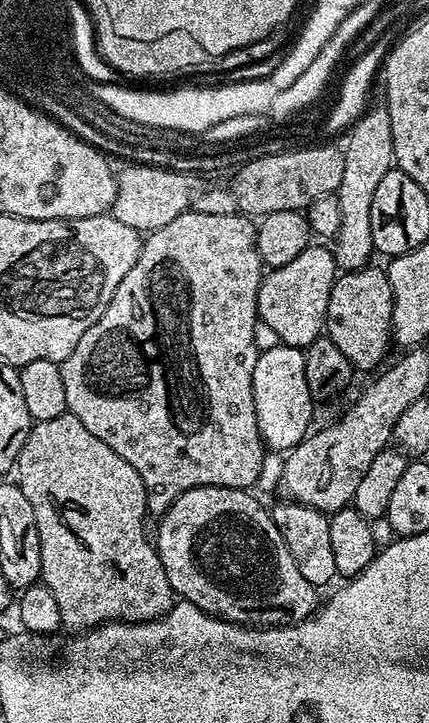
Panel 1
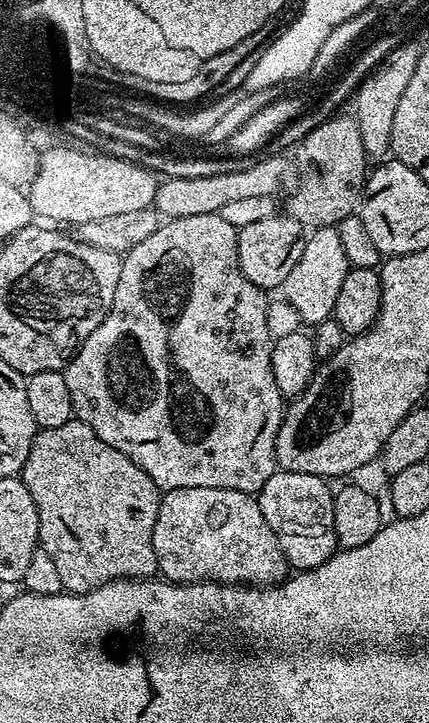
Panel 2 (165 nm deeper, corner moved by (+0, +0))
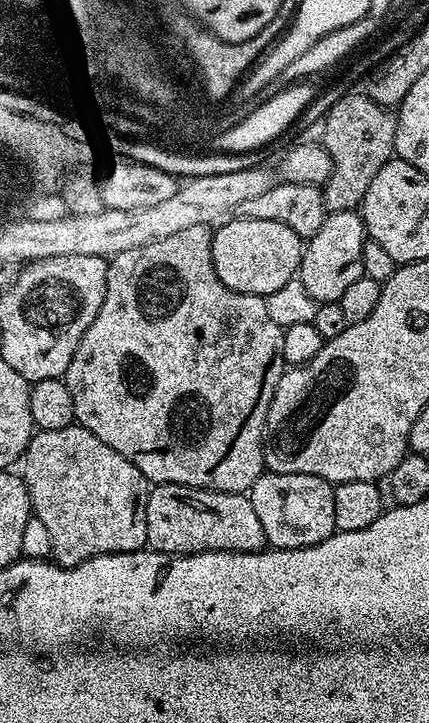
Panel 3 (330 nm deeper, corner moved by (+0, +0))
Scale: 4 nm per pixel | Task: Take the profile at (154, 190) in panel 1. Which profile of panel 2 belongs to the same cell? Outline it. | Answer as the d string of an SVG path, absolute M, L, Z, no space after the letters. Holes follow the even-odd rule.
M268 154L265 160L249 163L246 170L234 170L234 174L209 174L202 178L165 179L157 187L155 211L161 217L190 218L190 214L210 214L220 212L229 202L245 198L275 197L280 183L284 180L284 159L280 154Z

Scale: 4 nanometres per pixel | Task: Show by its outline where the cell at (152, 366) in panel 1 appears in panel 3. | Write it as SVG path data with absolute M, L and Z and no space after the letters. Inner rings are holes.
M207 224L190 226L186 230L178 230L178 234L170 234L170 238L158 238L141 248L126 250L122 254L111 257L106 278L106 298L102 298L102 306L90 322L86 334L82 334L82 342L78 342L78 350L74 350L74 358L70 358L70 366L62 377L70 390L73 399L75 423L81 424L90 434L102 438L106 446L118 450L153 485L181 484L191 488L206 488L209 492L247 493L254 486L259 476L264 475L264 423L270 402L274 398L274 390L285 374L286 365L282 354L281 328L267 309L265 297L251 296L245 292L230 290L218 278L212 261L213 229Z

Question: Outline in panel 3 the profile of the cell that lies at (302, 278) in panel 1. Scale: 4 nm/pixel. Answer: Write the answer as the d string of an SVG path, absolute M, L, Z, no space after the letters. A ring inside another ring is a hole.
M356 210L328 212L317 232L307 237L304 257L300 260L298 281L316 304L339 302L347 287L353 282L358 282L358 278L364 275L362 250L365 239L364 218Z

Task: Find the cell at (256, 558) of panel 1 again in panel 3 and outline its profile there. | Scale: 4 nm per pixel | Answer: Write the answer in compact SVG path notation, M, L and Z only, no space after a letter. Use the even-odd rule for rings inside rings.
M157 484L148 493L146 502L147 547L154 552L192 556L196 552L259 552L265 547L262 522L254 514L247 495L238 492L209 492L206 488L191 488L181 484Z

